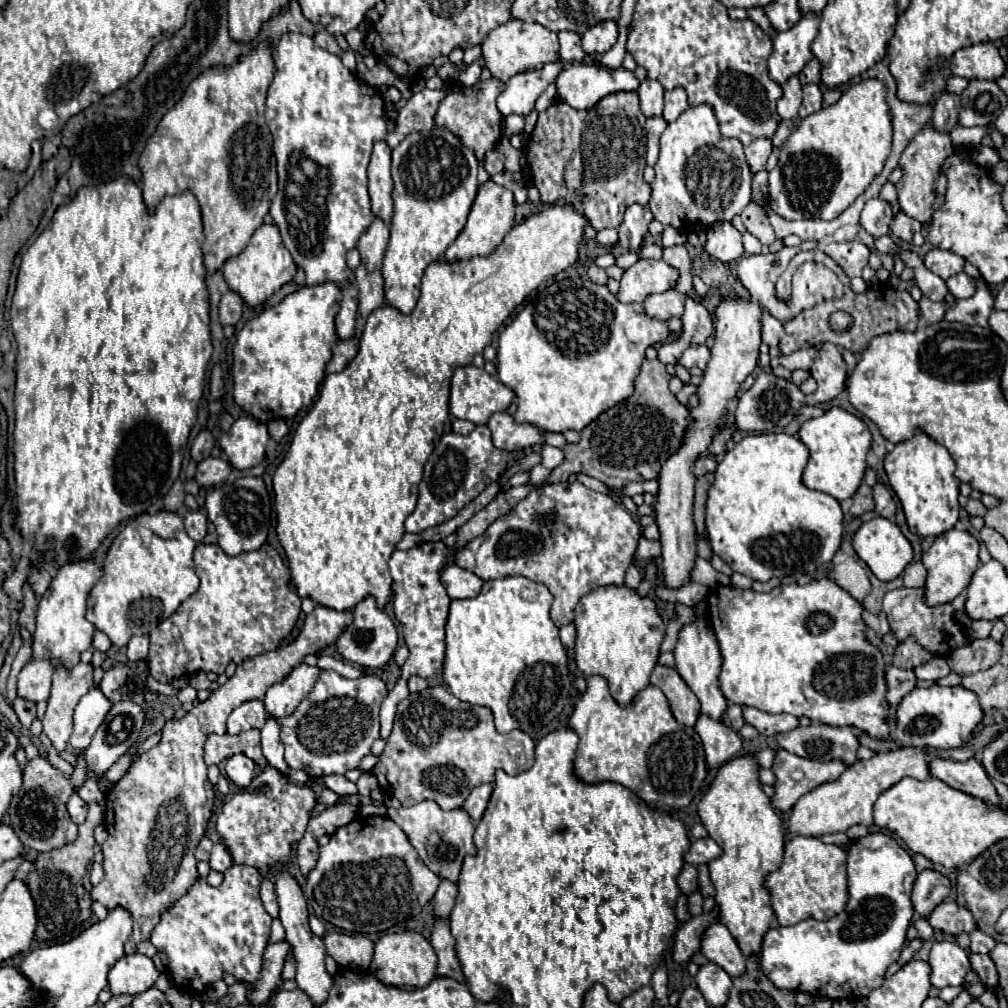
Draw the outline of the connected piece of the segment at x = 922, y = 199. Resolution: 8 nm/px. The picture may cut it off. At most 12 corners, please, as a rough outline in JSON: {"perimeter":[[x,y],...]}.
{"perimeter":[[931,122],[899,158],[901,210],[921,224],[933,214],[935,180],[951,152]]}

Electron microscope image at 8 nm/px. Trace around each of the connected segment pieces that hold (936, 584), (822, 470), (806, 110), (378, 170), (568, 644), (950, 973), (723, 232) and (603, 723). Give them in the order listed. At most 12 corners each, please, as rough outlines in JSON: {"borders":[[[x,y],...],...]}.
{"borders":[[[951,528],[923,552],[927,604],[957,598],[979,566],[979,540]],[[833,406],[803,422],[803,484],[837,500],[857,492],[869,426]],[[803,86],[803,106],[799,118],[821,110],[821,88]],[[375,142],[369,196],[375,216],[393,216],[391,148]],[[573,624],[561,628],[561,642],[565,648],[573,648],[576,628]],[[957,942],[933,944],[937,988],[963,986],[971,962]],[[715,222],[705,250],[715,260],[743,256],[741,232],[731,222]],[[587,676],[569,726],[575,772],[651,806],[689,806],[707,778],[699,734],[657,686],[615,706]]]}

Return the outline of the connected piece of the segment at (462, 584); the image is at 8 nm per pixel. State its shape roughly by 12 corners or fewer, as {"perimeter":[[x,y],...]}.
{"perimeter":[[445,568],[441,582],[451,600],[475,598],[483,580],[459,568]]}

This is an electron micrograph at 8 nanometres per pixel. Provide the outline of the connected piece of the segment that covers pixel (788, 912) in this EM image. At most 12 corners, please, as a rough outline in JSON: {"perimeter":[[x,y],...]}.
{"perimeter":[[795,836],[767,878],[781,926],[847,904],[847,852]]}

